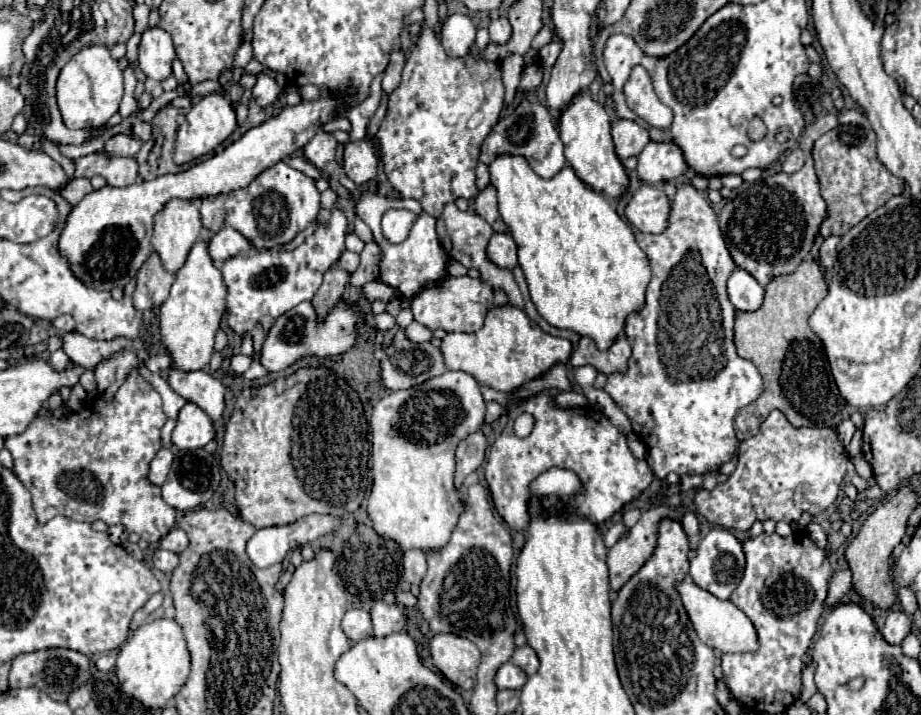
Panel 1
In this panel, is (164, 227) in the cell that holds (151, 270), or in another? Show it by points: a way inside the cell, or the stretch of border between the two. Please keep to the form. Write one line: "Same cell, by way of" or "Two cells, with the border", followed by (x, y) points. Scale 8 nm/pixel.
Two cells, with the border (154, 253), (158, 254), (158, 257), (161, 259), (161, 264), (165, 267), (165, 270), (168, 270), (171, 274), (175, 275)

